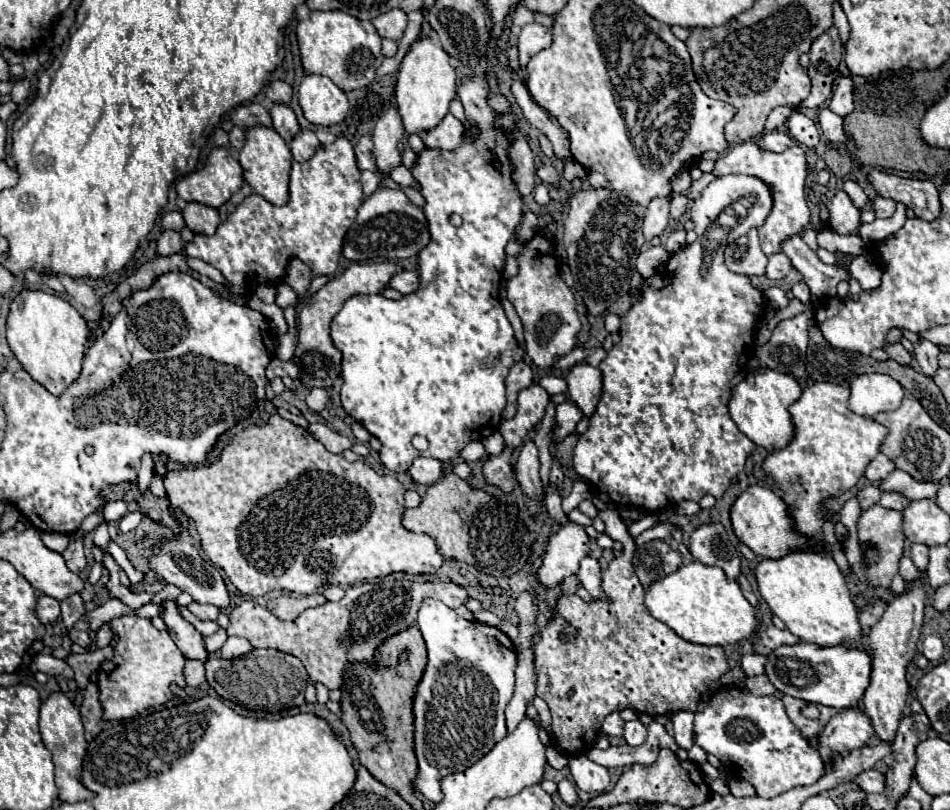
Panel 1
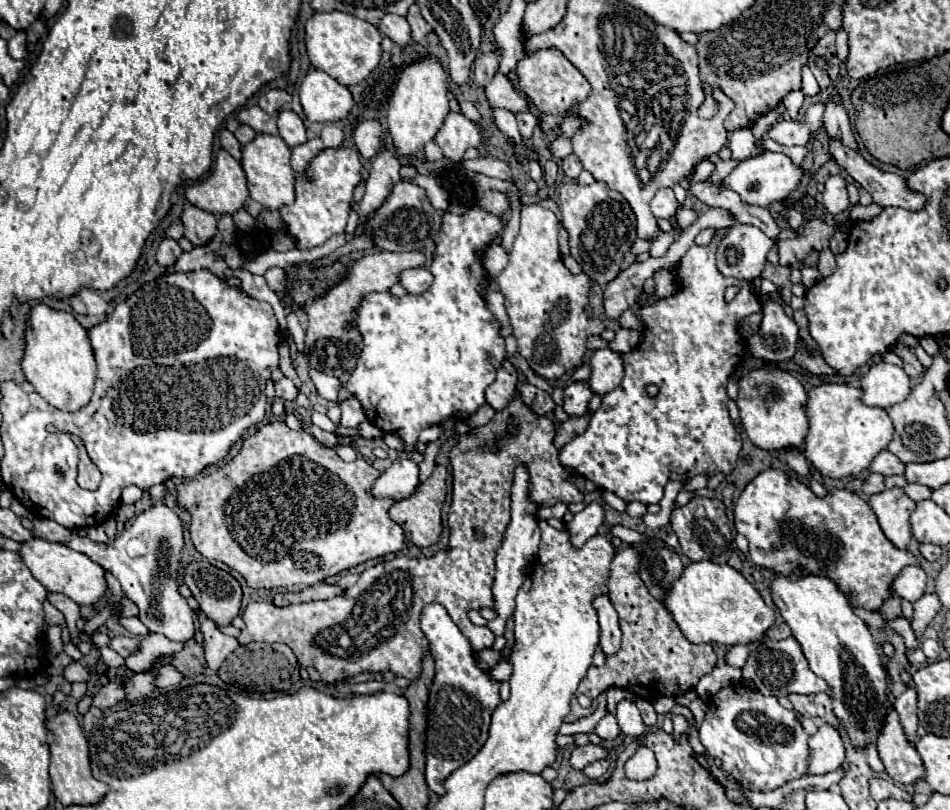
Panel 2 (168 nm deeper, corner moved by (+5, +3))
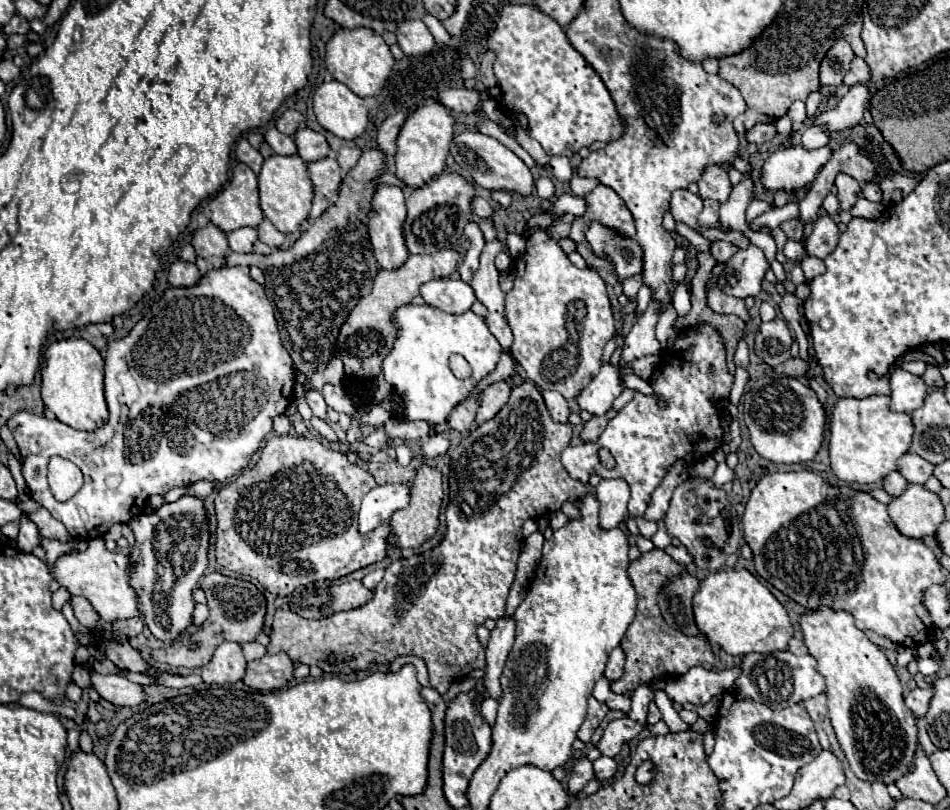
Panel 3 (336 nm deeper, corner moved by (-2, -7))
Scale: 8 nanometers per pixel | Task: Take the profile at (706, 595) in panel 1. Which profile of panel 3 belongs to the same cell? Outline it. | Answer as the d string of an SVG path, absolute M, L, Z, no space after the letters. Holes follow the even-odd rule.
M719 570L709 574L693 598L693 612L699 630L725 652L745 656L749 652L789 650L793 624L787 610L749 570Z

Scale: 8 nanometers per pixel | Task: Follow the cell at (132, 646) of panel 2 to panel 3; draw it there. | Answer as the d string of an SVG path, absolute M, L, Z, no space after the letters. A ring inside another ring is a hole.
M209 572L209 574L203 576L201 588L207 594L207 606L211 610L209 618L203 622L201 630L197 630L193 634L193 638L175 640L177 648L173 648L173 644L171 644L165 650L153 650L151 656L153 656L155 662L167 663L171 668L185 666L189 670L199 670L211 660L215 648L221 642L227 642L227 640L233 640L233 642L239 642L239 644L253 642L257 638L257 634L261 632L263 622L265 622L267 600L255 584L245 582L245 580L237 580L237 578L231 578L231 576L223 576L219 572Z

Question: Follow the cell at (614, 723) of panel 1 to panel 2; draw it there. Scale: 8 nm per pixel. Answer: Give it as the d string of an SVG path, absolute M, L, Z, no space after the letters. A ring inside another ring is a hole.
M606 714L598 724L596 724L596 730L594 730L602 740L614 740L618 734L620 734L620 728L616 724L616 716L614 714Z

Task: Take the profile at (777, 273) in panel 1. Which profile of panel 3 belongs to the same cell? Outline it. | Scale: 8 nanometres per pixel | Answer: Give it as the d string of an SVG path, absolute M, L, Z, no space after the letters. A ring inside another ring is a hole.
M821 216L821 218L815 220L813 230L807 236L805 250L807 250L809 256L825 258L837 248L837 242L839 242L839 228L837 228L837 224L829 216Z

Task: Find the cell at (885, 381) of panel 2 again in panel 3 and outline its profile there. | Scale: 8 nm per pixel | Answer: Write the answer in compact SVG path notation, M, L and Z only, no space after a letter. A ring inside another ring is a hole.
M895 370L891 374L891 410L911 414L923 406L927 396L927 384L921 376L915 376L905 370Z

